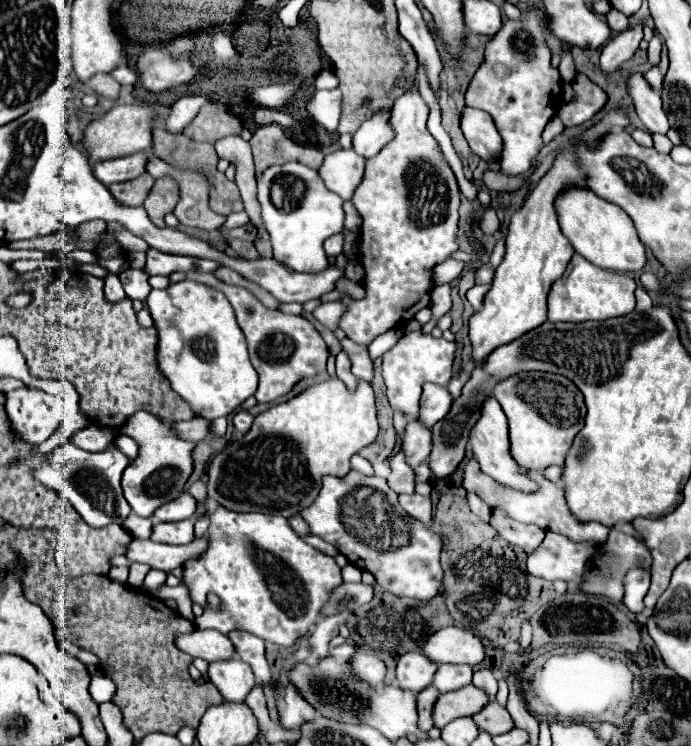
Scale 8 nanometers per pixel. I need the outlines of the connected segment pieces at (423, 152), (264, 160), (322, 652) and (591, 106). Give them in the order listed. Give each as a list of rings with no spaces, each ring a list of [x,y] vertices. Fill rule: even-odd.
[[[416,80],[416,84],[414,84],[408,92],[404,92],[400,98],[396,98],[396,100],[394,100],[394,106],[392,106],[392,126],[394,126],[396,136],[394,136],[394,140],[392,140],[390,144],[386,144],[386,146],[384,146],[384,148],[382,148],[374,158],[370,158],[370,160],[368,160],[368,168],[366,168],[366,172],[364,172],[364,180],[360,182],[360,186],[356,188],[354,198],[352,198],[352,202],[354,202],[354,206],[356,206],[356,210],[360,212],[360,216],[362,216],[362,220],[364,220],[364,224],[362,224],[362,232],[360,232],[360,260],[362,260],[364,270],[366,270],[366,278],[364,278],[366,298],[364,298],[364,300],[352,300],[352,298],[348,298],[348,296],[346,296],[346,298],[342,298],[342,302],[344,302],[344,304],[348,304],[348,312],[346,312],[346,314],[342,316],[342,320],[340,320],[340,328],[348,334],[348,338],[350,338],[350,340],[354,340],[354,342],[358,342],[358,344],[370,344],[376,336],[380,336],[380,334],[388,332],[390,328],[396,328],[396,326],[398,326],[398,324],[402,324],[402,322],[412,320],[412,318],[416,316],[416,312],[418,312],[418,310],[422,310],[422,308],[430,306],[432,270],[434,270],[434,266],[436,266],[436,264],[440,264],[440,262],[448,260],[448,258],[450,258],[450,254],[458,250],[458,244],[456,244],[456,232],[458,232],[460,190],[458,190],[458,182],[456,182],[456,178],[454,178],[454,172],[450,170],[450,166],[446,164],[446,160],[444,160],[444,156],[442,156],[442,152],[440,152],[440,146],[436,144],[436,140],[432,138],[432,134],[430,134],[430,132],[428,132],[428,128],[426,128],[428,112],[430,112],[430,110],[428,110],[428,104],[422,100],[420,90],[418,90],[418,80]]]
[[[278,124],[260,126],[252,134],[250,146],[254,154],[254,164],[256,164],[256,176],[260,176],[272,164],[294,160],[294,142],[290,142],[282,126]]]
[[[346,612],[344,614],[334,614],[334,616],[326,616],[324,620],[320,620],[312,632],[312,636],[308,638],[308,644],[314,650],[314,658],[320,656],[328,656],[328,642],[338,636],[340,626],[346,622]]]
[[[577,72],[572,86],[576,88],[576,100],[572,104],[564,104],[558,112],[558,118],[564,126],[578,126],[590,120],[608,98],[597,84],[580,72]]]

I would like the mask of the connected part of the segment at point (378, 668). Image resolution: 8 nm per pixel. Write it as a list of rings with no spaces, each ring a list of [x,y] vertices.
[[[358,652],[358,654],[354,654],[350,664],[352,664],[352,670],[356,672],[356,676],[360,676],[362,680],[368,680],[368,684],[376,684],[376,688],[382,684],[386,666],[378,656]]]

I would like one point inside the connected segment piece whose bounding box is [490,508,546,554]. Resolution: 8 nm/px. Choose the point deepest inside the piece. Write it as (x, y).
(528, 536)

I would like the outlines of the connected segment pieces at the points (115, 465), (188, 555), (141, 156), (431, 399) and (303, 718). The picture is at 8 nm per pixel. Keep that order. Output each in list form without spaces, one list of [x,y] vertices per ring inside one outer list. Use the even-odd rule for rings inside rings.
[[[68,440],[50,454],[50,462],[36,472],[36,478],[64,496],[90,526],[100,528],[112,522],[124,524],[130,514],[130,506],[120,488],[120,476],[128,464],[130,460],[116,448],[116,444],[112,444],[108,452],[86,452]]]
[[[134,538],[132,544],[128,546],[126,556],[130,562],[142,562],[142,564],[148,564],[150,568],[170,572],[178,566],[184,566],[184,562],[196,556],[202,556],[206,550],[208,550],[206,538],[196,538],[184,546],[168,546],[152,540]]]
[[[138,152],[114,160],[100,160],[94,164],[94,174],[106,186],[114,182],[128,182],[146,172],[146,162],[148,162],[148,152]]]
[[[426,382],[422,388],[418,420],[422,424],[434,426],[436,422],[440,422],[450,412],[450,406],[452,406],[452,396],[450,396],[448,388],[440,386],[440,384]]]
[[[286,686],[284,694],[284,710],[280,710],[280,724],[286,730],[298,730],[302,724],[316,718],[316,712],[312,712],[312,706],[306,704],[306,700],[300,700],[296,696],[296,688]]]

